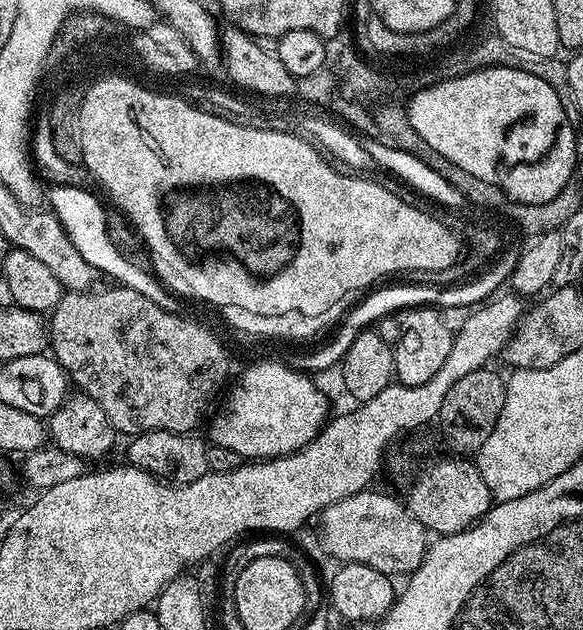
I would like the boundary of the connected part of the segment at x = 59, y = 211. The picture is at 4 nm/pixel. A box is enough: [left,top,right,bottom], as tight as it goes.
[47,185,182,313]

